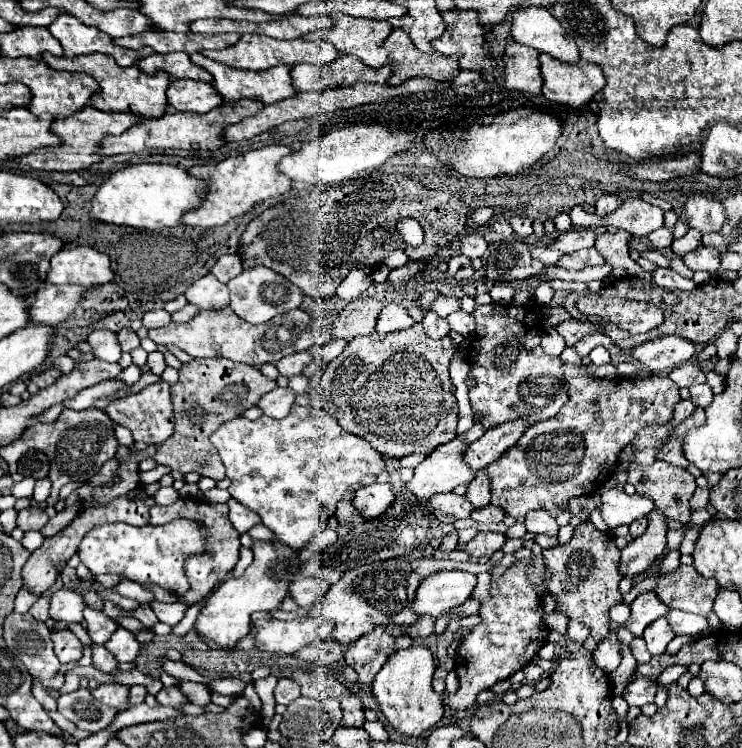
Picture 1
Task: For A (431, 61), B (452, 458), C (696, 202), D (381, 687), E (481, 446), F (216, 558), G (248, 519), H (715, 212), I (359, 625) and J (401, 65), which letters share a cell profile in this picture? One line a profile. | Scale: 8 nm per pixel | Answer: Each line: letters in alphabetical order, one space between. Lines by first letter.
A J
B
C H
D
E
F
G
I

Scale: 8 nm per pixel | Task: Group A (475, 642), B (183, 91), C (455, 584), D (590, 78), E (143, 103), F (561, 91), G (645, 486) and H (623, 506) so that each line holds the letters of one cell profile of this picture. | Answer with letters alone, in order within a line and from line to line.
A
B
C
D F
E
G
H

